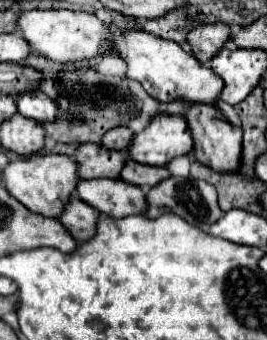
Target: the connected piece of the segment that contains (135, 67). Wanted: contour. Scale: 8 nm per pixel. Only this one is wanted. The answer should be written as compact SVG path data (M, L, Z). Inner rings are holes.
M126 31L126 33L114 33L112 35L112 47L128 65L126 77L138 81L144 91L166 103L174 99L188 99L188 101L200 101L200 103L216 103L218 95L222 91L222 79L212 73L210 67L204 67L200 61L194 59L188 51L184 51L178 43L156 37L146 31Z

